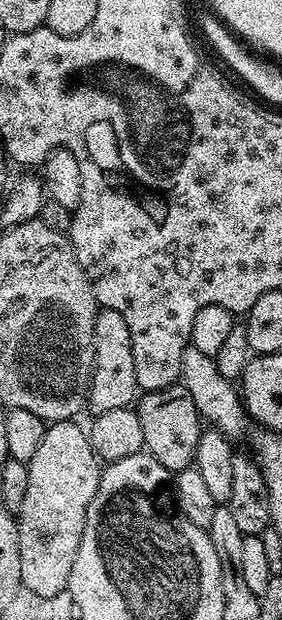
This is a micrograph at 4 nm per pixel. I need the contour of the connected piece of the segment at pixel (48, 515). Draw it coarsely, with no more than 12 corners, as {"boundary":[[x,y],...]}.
{"boundary":[[47,424],[16,520],[20,581],[68,589],[101,460]]}

